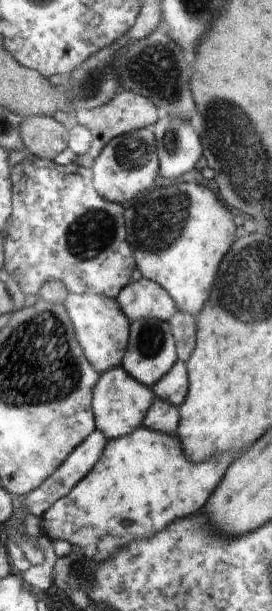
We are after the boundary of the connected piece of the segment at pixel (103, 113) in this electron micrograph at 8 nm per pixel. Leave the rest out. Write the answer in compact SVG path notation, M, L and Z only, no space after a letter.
M119 89L118 93L103 106L94 109L81 109L75 113L74 123L87 128L91 132L92 145L84 155L77 155L76 163L88 170L93 166L95 159L103 150L103 147L120 134L128 133L142 128L150 128L161 117L162 113L147 97L133 91Z

